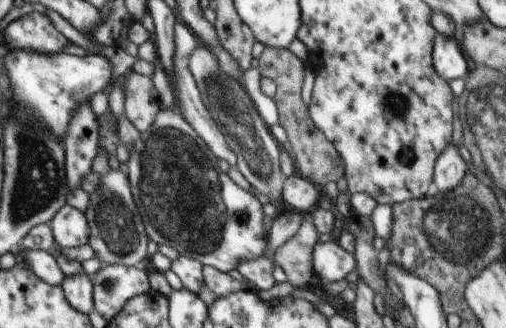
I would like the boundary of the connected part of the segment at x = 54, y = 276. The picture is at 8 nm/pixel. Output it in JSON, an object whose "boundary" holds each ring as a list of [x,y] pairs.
{"boundary":[[[30,244],[23,245],[21,256],[25,259],[30,271],[34,272],[42,281],[53,286],[61,286],[66,279],[63,269],[56,258],[45,250],[32,250]]]}

